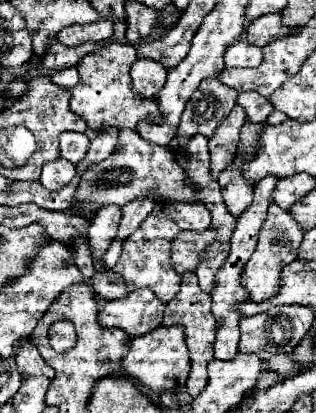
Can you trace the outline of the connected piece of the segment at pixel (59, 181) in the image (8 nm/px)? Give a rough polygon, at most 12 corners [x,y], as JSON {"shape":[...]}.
{"shape":[[57,158],[43,166],[39,182],[61,190],[77,174],[75,164]]}

